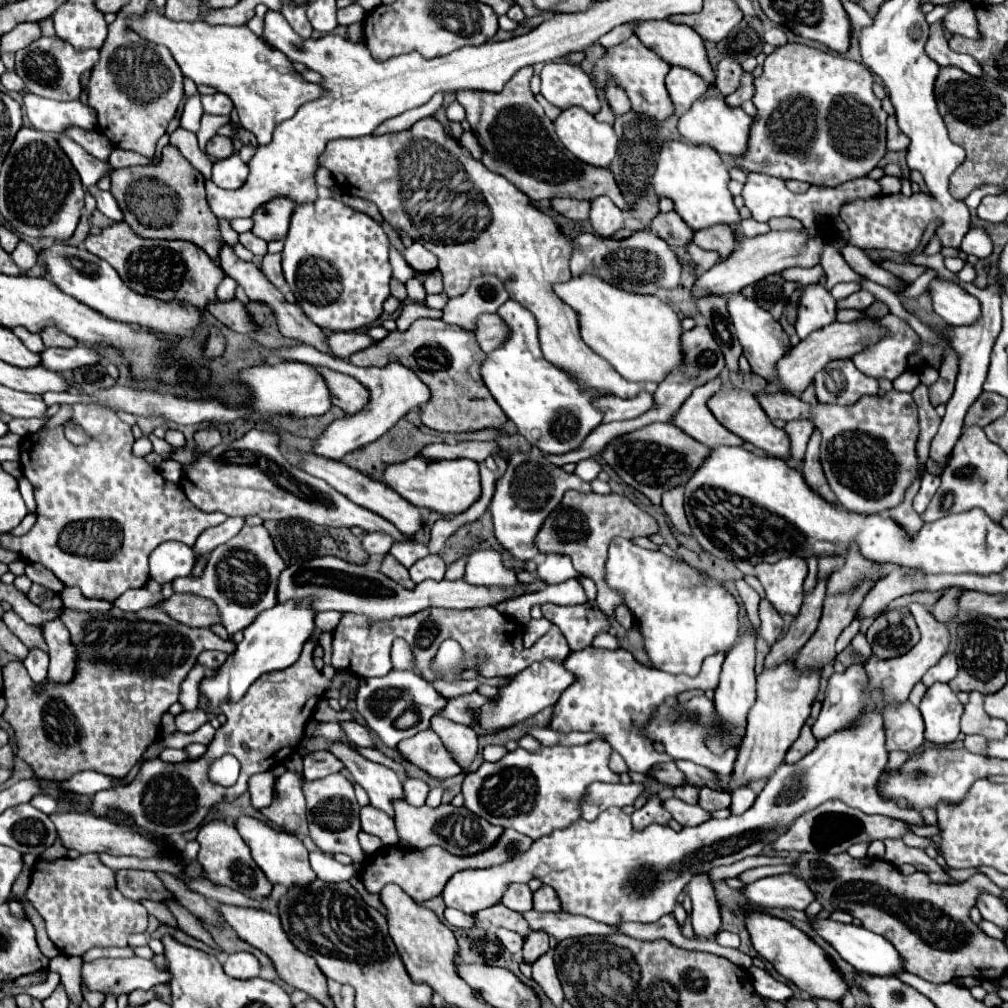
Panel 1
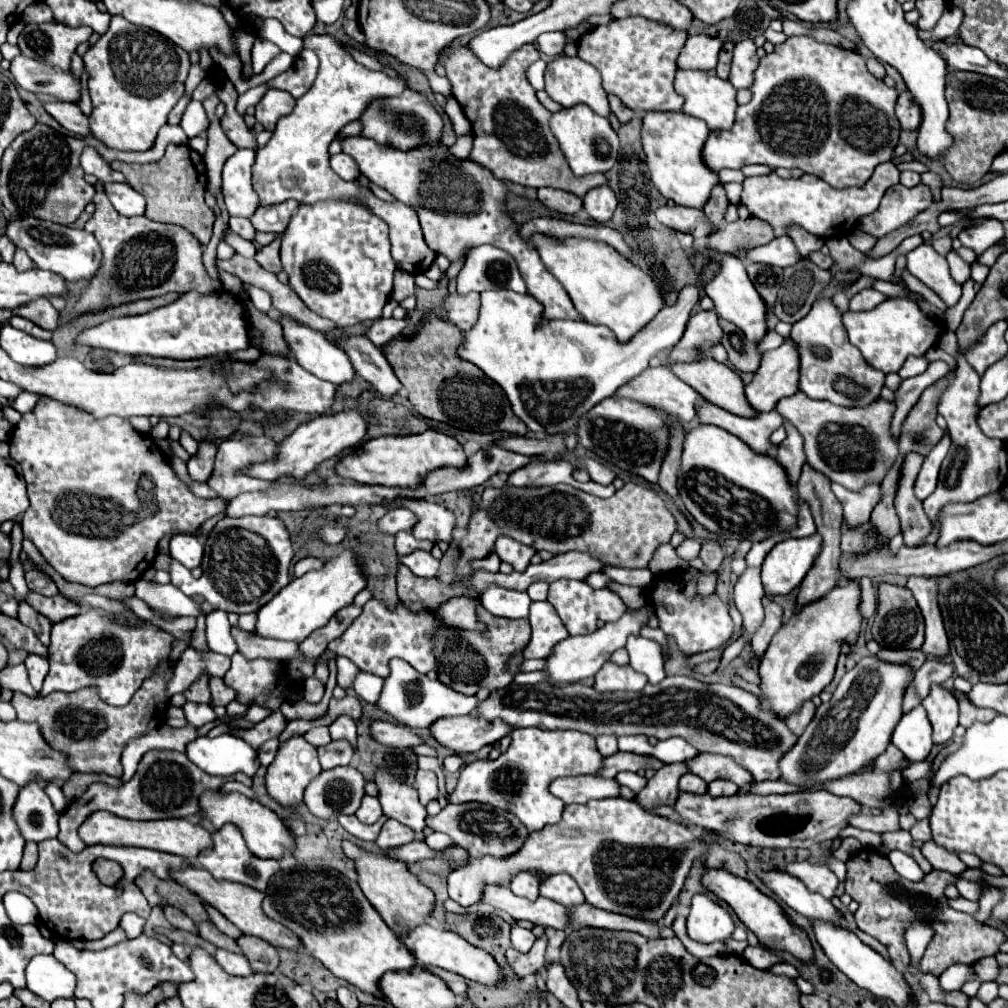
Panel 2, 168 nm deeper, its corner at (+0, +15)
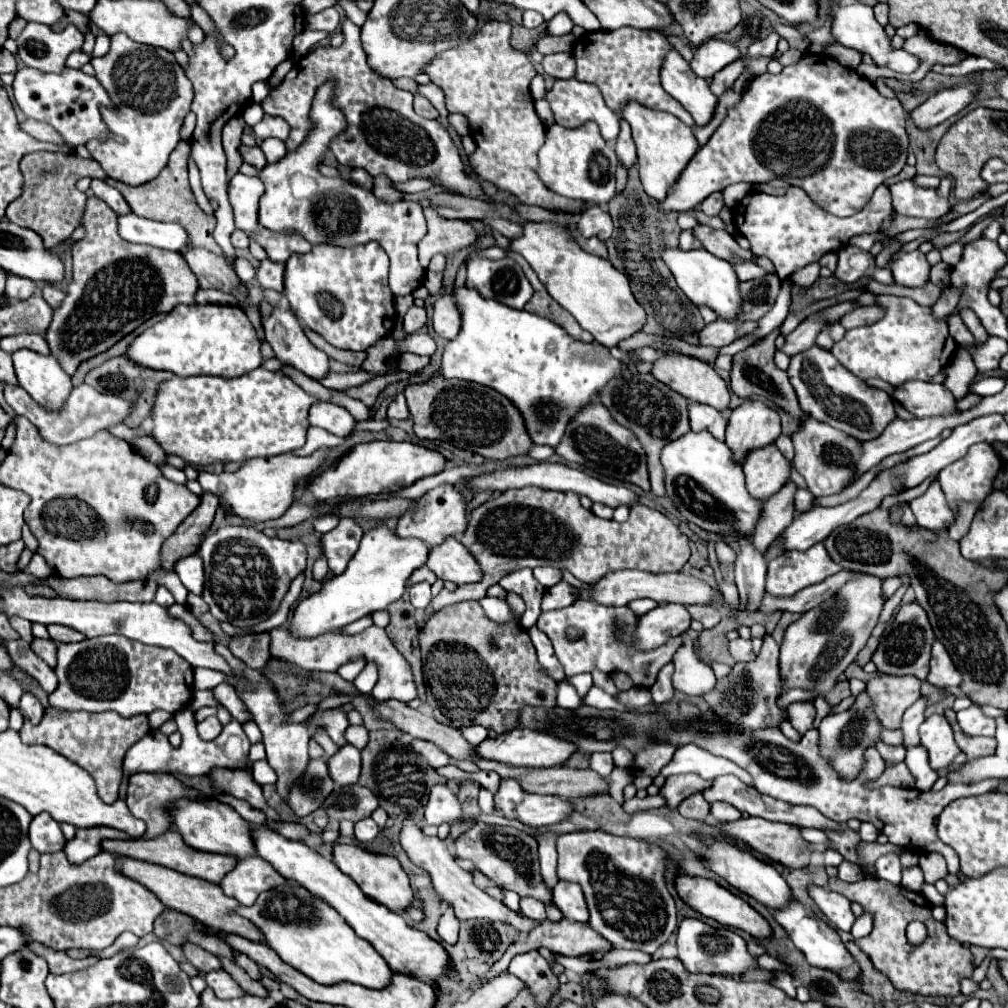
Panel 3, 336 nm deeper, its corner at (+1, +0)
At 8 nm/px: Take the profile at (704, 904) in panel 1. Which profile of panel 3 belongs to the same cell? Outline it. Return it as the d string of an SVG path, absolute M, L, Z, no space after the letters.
M683 919L683 921L679 923L679 929L677 929L677 951L679 951L681 963L685 965L685 969L687 969L689 973L729 975L729 977L739 979L741 975L749 973L751 969L757 969L757 957L751 957L751 955L749 955L747 943L745 943L745 939L743 939L739 933L735 933L735 931L731 931L731 929L727 929L727 927L717 927L717 929L713 929L713 927L709 927L707 923L703 923L703 921L699 921L699 919Z

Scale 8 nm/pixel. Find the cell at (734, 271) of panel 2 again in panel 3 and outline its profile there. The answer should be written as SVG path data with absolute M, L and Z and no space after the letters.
M665 247L661 251L661 259L673 273L679 289L695 303L695 305L707 305L719 313L721 319L735 321L735 311L739 311L739 279L735 275L735 269L731 263L717 259L707 249L693 249L683 251L679 247L669 249Z

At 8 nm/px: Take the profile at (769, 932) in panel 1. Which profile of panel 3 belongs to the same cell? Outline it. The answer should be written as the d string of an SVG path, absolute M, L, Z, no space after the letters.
M677 875L677 877L675 877L675 889L677 889L677 895L679 895L691 909L695 909L697 913L701 913L701 915L705 915L705 917L709 917L709 919L715 919L715 921L721 923L721 925L729 925L729 927L747 931L747 933L751 933L755 939L765 939L765 937L771 935L769 923L767 923L747 901L743 901L743 899L737 897L737 895L733 895L729 889L721 887L721 885L715 883L713 879L691 877L691 875Z

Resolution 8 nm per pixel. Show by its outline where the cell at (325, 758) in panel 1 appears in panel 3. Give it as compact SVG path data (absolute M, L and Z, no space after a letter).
M353 745L341 747L339 753L335 753L329 759L329 771L337 785L353 785L359 781L361 773L361 753Z

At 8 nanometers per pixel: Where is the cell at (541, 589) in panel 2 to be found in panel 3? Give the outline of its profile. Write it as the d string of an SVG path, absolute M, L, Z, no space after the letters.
M561 581L561 583L557 583L555 587L551 587L549 591L545 591L545 595L543 595L543 611L569 607L569 605L573 605L577 599L579 599L577 591L573 591L573 587L571 587L569 583Z

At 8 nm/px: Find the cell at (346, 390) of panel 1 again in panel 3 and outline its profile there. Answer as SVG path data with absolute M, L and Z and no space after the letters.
M275 305L271 315L263 317L261 319L261 325L265 329L265 339L267 343L271 345L271 349L275 351L275 357L281 359L283 363L289 363L291 367L299 369L301 373L305 373L307 377L313 377L313 379L321 379L323 375L329 373L329 359L323 351L319 351L305 335L303 331L303 325L299 323L299 319L295 317L295 313L289 309L289 307L279 307Z

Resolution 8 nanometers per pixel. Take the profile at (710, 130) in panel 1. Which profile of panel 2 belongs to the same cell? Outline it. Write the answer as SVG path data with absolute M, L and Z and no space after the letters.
M678 70L676 80L674 80L674 88L686 100L682 106L684 114L704 120L710 130L730 130L732 128L738 102L736 102L736 88L728 80L722 80L722 78L708 74L708 72Z

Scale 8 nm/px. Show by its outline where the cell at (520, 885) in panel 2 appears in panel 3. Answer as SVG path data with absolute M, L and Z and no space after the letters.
M523 897L523 899L521 899L521 911L523 911L525 917L535 919L535 921L545 921L545 919L547 919L545 905L539 903L537 899L531 899L531 897Z

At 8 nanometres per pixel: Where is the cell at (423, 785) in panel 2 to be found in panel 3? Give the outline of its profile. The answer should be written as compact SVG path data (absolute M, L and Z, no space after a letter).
M435 785L429 795L429 803L425 809L425 823L427 825L443 825L443 823L457 823L463 821L463 809L457 795L447 785Z

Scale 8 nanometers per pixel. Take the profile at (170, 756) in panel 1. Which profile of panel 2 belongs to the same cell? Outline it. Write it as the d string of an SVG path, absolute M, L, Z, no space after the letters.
M222 734L216 738L202 736L192 740L186 746L186 756L212 776L232 776L236 772L254 776L260 766L256 750L232 734Z

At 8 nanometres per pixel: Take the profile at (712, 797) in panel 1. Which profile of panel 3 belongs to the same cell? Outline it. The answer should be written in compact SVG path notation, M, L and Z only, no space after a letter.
M713 803L711 805L711 815L717 819L717 821L721 821L721 823L727 823L727 821L737 821L739 817L741 817L741 811L739 809L735 809L735 807L731 807L729 803Z

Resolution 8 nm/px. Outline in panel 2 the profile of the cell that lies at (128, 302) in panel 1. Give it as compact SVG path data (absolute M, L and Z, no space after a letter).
M30 216L30 218L20 218L16 222L8 222L6 234L18 248L24 248L28 252L28 256L34 260L38 268L50 270L68 282L78 282L78 280L88 282L100 270L102 264L100 244L86 230L76 230L76 228L68 228L62 224L54 224Z

